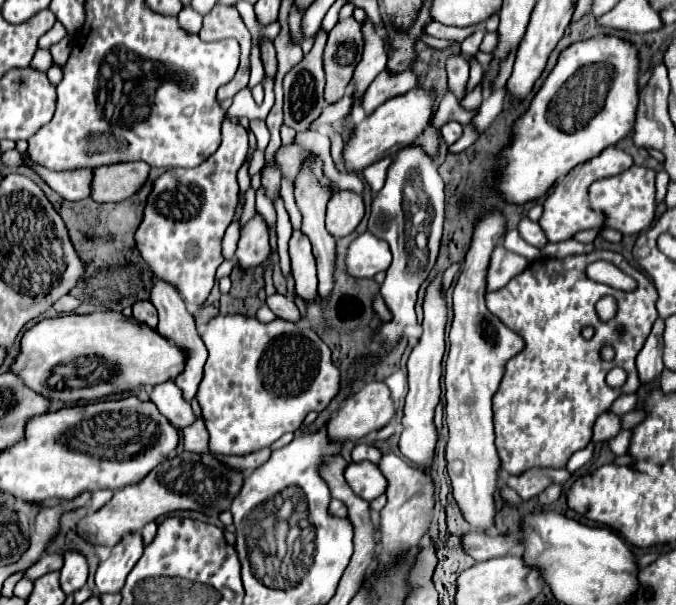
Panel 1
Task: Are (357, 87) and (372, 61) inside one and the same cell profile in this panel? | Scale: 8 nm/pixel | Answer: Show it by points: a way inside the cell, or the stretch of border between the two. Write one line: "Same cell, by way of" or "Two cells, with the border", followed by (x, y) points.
Same cell, by way of (364, 75)

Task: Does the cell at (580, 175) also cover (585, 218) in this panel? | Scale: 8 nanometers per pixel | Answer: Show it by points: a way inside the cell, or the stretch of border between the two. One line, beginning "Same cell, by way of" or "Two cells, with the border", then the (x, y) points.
Same cell, by way of (574, 198)

